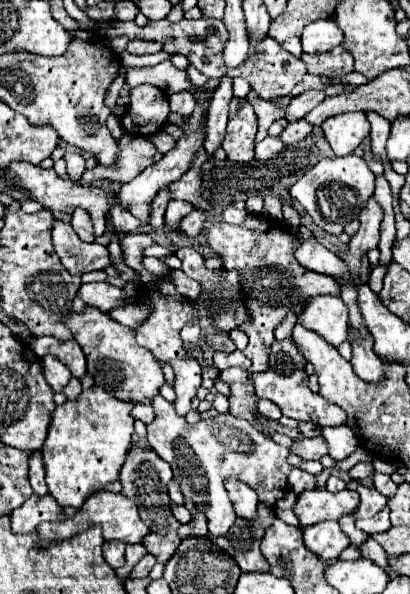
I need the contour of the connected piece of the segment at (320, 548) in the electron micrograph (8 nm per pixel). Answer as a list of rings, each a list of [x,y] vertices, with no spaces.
[[[323,521],[303,529],[303,539],[307,549],[325,561],[335,561],[351,543],[337,521]]]

